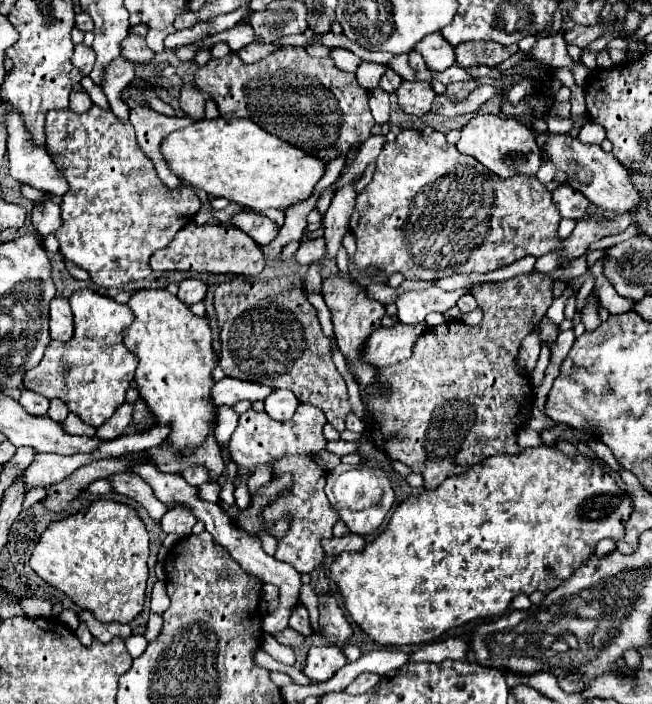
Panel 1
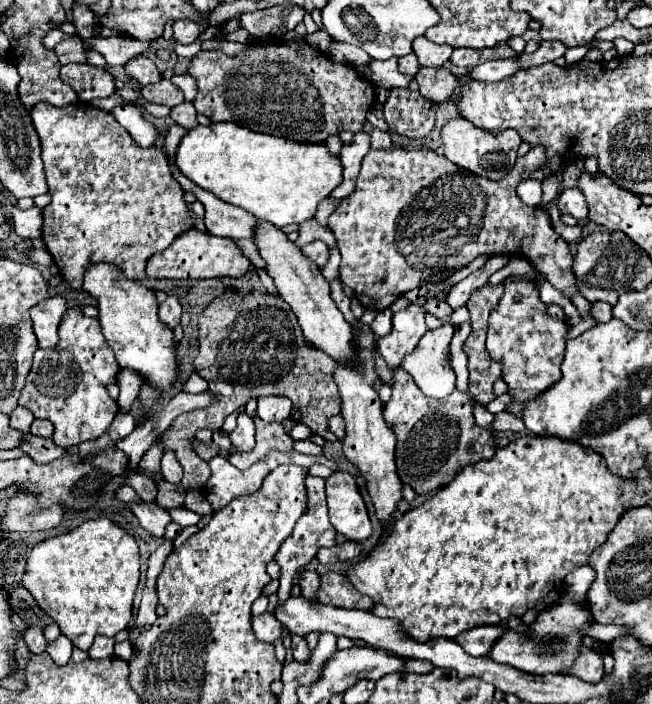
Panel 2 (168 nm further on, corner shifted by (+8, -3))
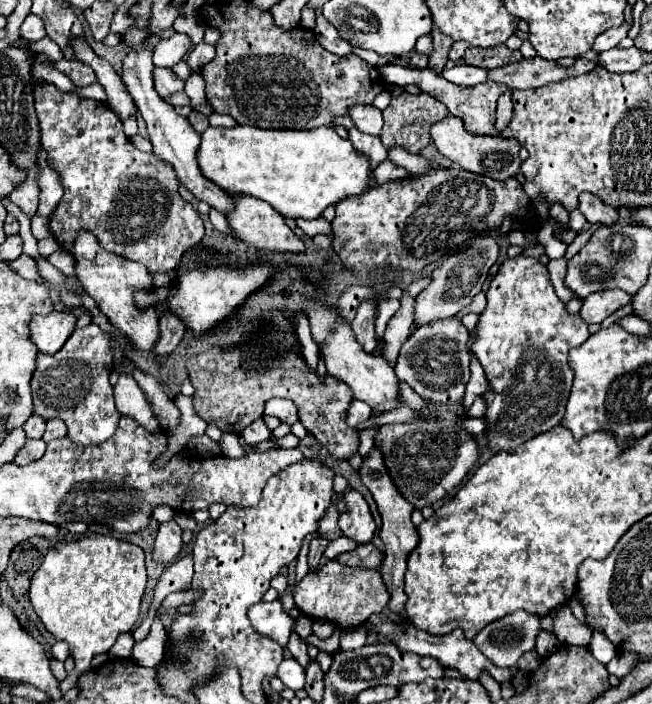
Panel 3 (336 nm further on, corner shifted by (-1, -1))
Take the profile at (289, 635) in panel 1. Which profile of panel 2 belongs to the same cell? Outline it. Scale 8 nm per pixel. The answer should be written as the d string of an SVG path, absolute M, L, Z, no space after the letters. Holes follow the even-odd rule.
M270 611L252 617L252 629L254 635L266 643L274 643L282 635L282 623L276 621L276 617Z

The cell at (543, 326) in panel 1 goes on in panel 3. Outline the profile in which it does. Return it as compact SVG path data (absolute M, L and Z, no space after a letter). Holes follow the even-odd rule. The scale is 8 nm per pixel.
M519 255L515 259L505 259L499 273L493 277L493 281L489 285L487 307L481 313L475 331L477 331L477 341L473 345L473 353L477 355L479 363L483 365L487 379L493 387L491 393L485 393L485 399L487 399L485 417L489 421L487 439L489 439L491 451L493 453L513 451L517 445L525 443L527 439L559 425L559 421L563 419L565 403L567 403L571 383L573 383L573 371L567 365L567 353L569 353L569 349L579 347L589 337L589 331L587 331L587 323L579 315L567 313L565 303L557 297L557 293L551 285L547 267L543 267L537 259L529 259L523 255ZM527 351L539 351L535 357L535 359L539 359L539 367L541 367L541 363L549 361L549 363L553 363L553 371L557 375L555 377L517 377L521 373L523 365L529 363Z

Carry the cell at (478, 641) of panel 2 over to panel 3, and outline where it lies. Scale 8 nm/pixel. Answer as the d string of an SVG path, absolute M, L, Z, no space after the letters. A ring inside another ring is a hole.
M515 611L515 615L497 619L481 629L473 643L497 667L515 667L517 659L535 647L535 635L539 629L537 615Z

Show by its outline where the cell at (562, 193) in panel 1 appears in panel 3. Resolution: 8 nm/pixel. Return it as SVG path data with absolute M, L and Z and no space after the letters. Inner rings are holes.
M593 193L579 195L579 211L585 215L589 223L603 223L613 225L617 221L617 209L611 205L601 203L601 199Z

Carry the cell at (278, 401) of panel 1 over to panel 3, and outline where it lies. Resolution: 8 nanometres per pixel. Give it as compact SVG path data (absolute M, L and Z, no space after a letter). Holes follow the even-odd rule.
M269 399L265 403L265 415L273 415L283 423L297 423L297 407L289 399Z

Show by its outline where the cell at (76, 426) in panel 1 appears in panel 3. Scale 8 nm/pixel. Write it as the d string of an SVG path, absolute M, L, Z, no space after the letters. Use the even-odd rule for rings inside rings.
M27 439L25 447L21 447L21 449L17 451L15 461L17 461L19 465L27 465L27 463L31 463L31 461L41 459L43 453L45 453L45 443L43 443L41 439Z

